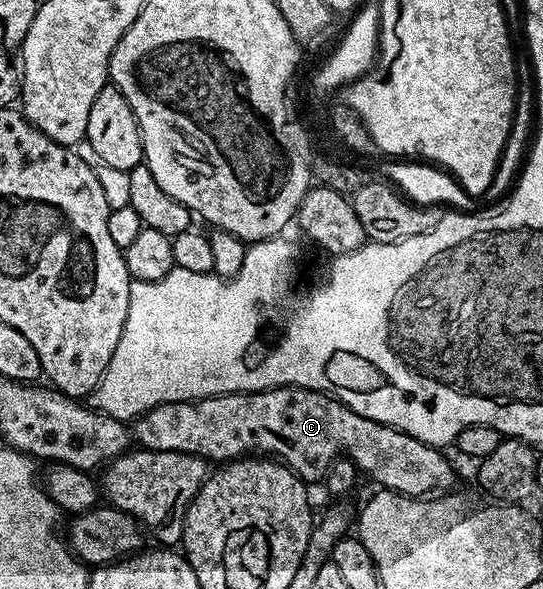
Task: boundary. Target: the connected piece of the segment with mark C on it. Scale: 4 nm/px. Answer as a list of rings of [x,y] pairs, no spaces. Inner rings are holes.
[[[293,385],[262,389],[260,393],[222,393],[219,397],[202,397],[200,401],[167,401],[135,418],[133,437],[142,448],[197,455],[208,463],[226,463],[248,455],[266,455],[286,465],[307,483],[322,482],[327,476],[327,468],[344,457],[355,464],[360,474],[368,473],[376,481],[376,486],[392,489],[404,497],[435,495],[450,490],[455,481],[450,463],[439,454],[442,452],[436,446],[421,443],[400,429],[365,419],[365,415],[357,415],[357,411],[341,404],[336,397],[312,389],[296,389]]]

